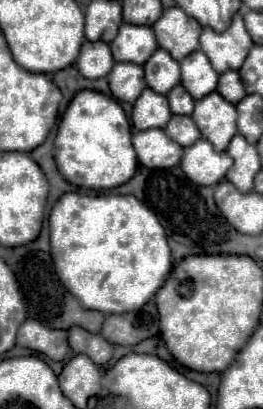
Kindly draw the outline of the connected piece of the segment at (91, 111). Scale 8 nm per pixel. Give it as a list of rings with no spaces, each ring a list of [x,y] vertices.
[[[82,90],[68,104],[54,140],[54,160],[60,174],[74,186],[110,190],[126,184],[138,170],[130,142],[130,122],[122,106],[102,92]]]

